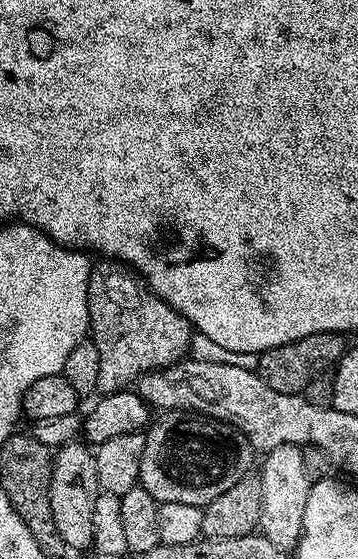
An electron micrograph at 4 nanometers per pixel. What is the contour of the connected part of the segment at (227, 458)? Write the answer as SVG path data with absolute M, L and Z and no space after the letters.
M178 410L166 414L163 420L155 419L145 433L144 454L140 458L138 483L159 504L164 502L184 502L184 506L196 506L205 509L224 490L232 490L255 467L256 453L246 436L240 435L237 428L222 420L213 420L211 416L199 416L197 412Z

